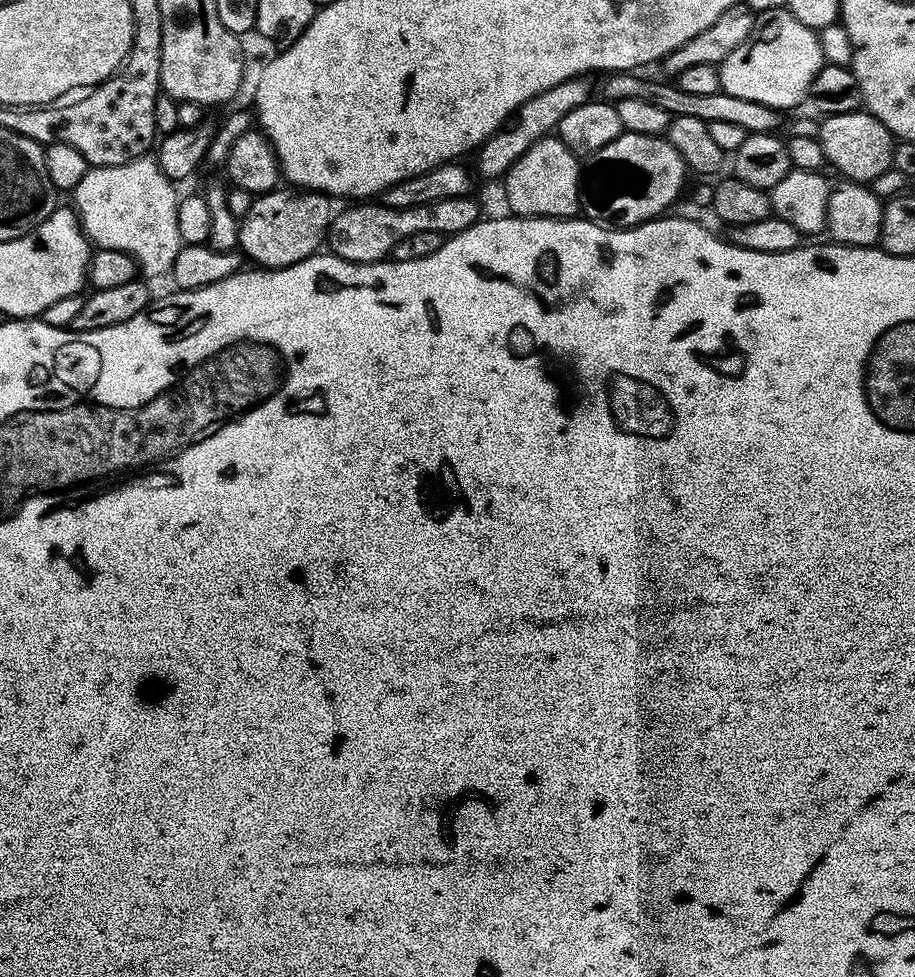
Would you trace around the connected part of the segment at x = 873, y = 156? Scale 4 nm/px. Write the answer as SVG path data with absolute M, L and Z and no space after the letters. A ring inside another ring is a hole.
M857 110L824 116L820 120L824 159L829 165L833 164L841 172L843 179L848 182L871 182L884 171L892 168L892 150L894 137L878 118L874 118L866 110Z

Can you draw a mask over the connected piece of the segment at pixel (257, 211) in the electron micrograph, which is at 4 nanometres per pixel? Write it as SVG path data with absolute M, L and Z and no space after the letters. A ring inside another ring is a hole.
M288 186L259 193L253 199L248 213L239 217L239 251L256 263L253 265L264 270L289 268L310 259L321 251L325 243L328 227L332 225L334 215L332 204L333 201L322 192L293 190Z

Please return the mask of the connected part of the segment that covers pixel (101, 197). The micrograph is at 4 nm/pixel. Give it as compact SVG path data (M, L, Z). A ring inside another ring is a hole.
M145 154L122 166L89 167L74 190L74 211L96 248L122 250L130 254L145 277L167 277L182 247L178 234L176 188L173 180L162 174L155 158Z

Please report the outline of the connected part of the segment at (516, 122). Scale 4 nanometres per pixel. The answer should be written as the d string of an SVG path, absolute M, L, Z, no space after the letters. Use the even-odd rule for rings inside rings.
M588 78L567 80L558 86L550 86L550 90L542 90L542 94L534 94L530 102L522 102L522 106L518 106L518 110L508 116L504 125L486 143L480 145L475 153L475 171L480 171L488 180L499 181L508 168L514 166L514 162L518 162L518 158L522 158L530 146L534 146L534 142L543 136L553 135L559 129L562 118L570 114L570 110L578 110L578 106L593 99L594 84L590 81Z

